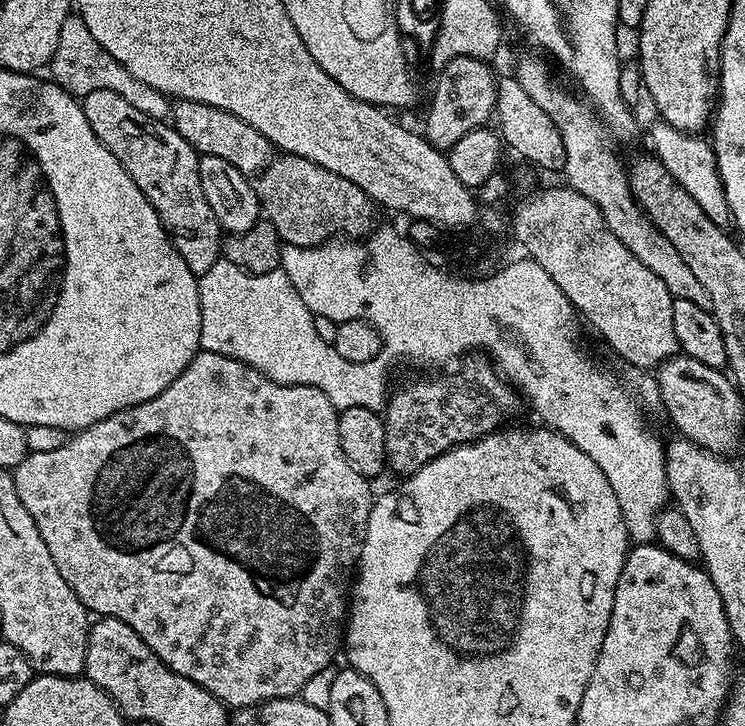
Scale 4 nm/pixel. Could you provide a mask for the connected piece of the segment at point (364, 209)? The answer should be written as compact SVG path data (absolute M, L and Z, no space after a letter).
M287 154L277 155L264 167L263 172L255 177L256 197L260 199L260 211L263 219L268 220L278 230L284 244L294 246L318 246L333 238L364 238L372 228L373 201L350 178L342 178L342 174L334 174L306 158L298 158Z

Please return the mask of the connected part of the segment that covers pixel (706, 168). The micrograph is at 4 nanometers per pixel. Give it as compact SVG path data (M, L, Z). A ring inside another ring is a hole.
M657 119L656 125L648 132L648 144L656 159L670 170L670 178L694 198L702 208L702 214L710 218L710 222L724 226L729 223L728 203L726 202L726 190L722 178L718 174L718 162L712 149L711 143L703 135L691 134L689 132L680 132L670 126L664 120ZM704 139L704 140L703 140ZM712 196L712 200L708 200Z

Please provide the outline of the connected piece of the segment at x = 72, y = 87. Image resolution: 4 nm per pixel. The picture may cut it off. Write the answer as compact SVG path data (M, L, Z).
M69 14L66 22L62 22L62 30L58 37L58 50L54 50L54 58L50 65L50 76L60 87L65 88L71 96L83 98L94 90L114 90L114 94L122 94L130 106L135 106L137 110L142 110L155 120L167 121L170 116L170 100L163 92L154 90L154 86L146 86L146 82L138 82L126 66L122 66L98 42L94 42L94 34L90 34L90 29L86 22L78 14Z

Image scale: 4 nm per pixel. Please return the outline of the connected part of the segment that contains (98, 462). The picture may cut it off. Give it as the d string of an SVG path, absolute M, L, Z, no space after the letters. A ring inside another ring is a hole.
M201 350L190 361L186 371L178 374L178 378L174 378L174 382L170 382L170 386L166 386L166 390L162 390L162 394L158 394L138 406L118 410L114 414L110 414L110 418L102 418L102 422L94 422L94 426L79 429L75 434L69 435L68 441L62 446L58 446L58 450L49 450L42 454L29 452L17 468L11 469L12 481L16 487L18 498L22 498L22 506L26 506L30 518L34 518L34 526L38 526L38 534L42 534L42 542L46 542L46 550L50 550L50 558L54 558L54 566L58 566L58 574L62 574L62 578L66 578L70 590L74 590L74 594L83 602L89 613L100 618L109 616L126 622L126 626L130 626L130 630L134 630L134 634L138 634L138 638L142 638L142 642L146 642L146 646L150 646L150 650L154 650L156 657L165 666L182 674L182 678L190 678L190 682L194 682L205 688L210 694L214 694L229 709L252 707L255 709L266 700L300 696L306 682L310 682L310 678L314 678L314 674L318 674L323 668L329 667L333 663L332 659L335 658L336 651L339 648L341 651L342 648L342 629L346 624L346 588L344 592L340 580L348 585L353 583L354 573L360 563L360 551L364 545L370 510L374 503L374 491L372 492L371 486L368 485L371 483L365 476L358 474L358 470L354 470L354 466L350 466L350 462L346 462L346 454L342 454L342 442L338 442L339 421L338 410L330 402L330 398L326 398L326 394L322 394L322 390L318 390L314 386L279 384L266 378L266 374L254 370L254 366L246 366L246 362L238 362L234 358L226 358L222 354Z

